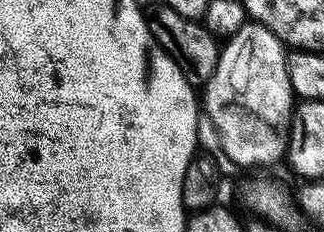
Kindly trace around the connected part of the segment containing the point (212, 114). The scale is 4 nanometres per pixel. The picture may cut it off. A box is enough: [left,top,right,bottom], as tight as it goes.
[204,23,296,165]

